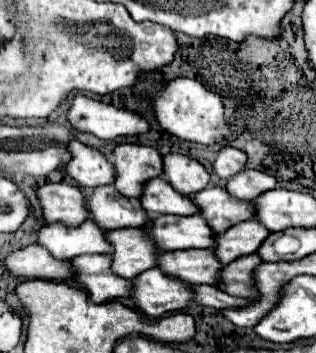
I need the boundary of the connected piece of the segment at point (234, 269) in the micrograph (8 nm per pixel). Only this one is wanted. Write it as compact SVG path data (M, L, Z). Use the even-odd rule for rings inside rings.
M260 255L240 257L238 261L226 265L218 289L244 299L260 297L260 293L256 293L256 285L252 285L252 269L256 269L256 265L260 265Z

